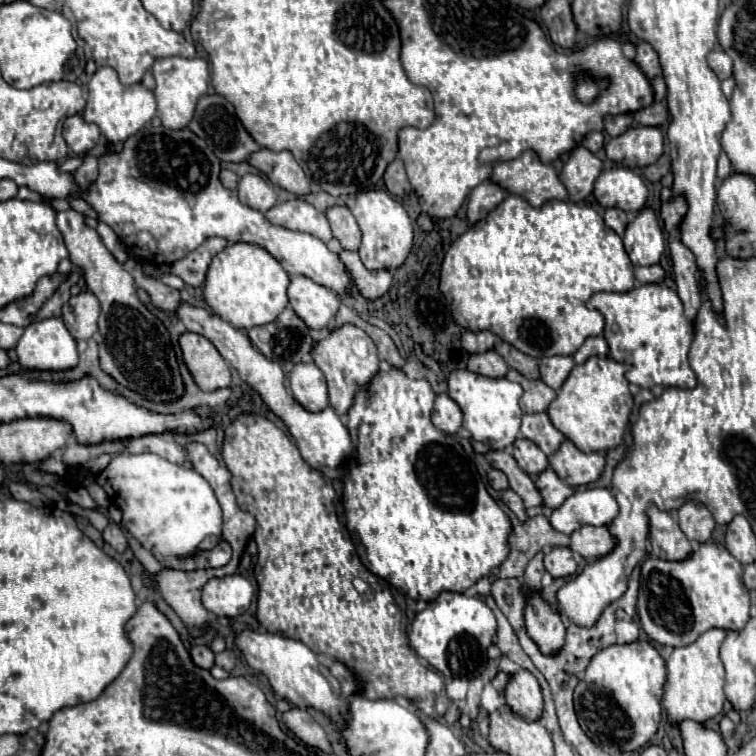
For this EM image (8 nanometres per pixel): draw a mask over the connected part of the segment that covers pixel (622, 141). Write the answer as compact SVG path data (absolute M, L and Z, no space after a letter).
M631 127L621 137L613 137L605 145L611 161L635 169L647 167L663 153L663 135L657 127Z

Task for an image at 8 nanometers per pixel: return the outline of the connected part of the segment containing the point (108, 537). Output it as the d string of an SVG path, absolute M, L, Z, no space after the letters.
M109 523L107 529L103 531L103 539L105 543L109 543L117 553L123 553L127 549L127 539L123 535L123 529L115 523Z

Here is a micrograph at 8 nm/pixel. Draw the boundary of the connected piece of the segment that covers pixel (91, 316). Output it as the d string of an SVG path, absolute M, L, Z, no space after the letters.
M83 291L79 295L73 295L63 305L63 321L69 329L69 333L79 339L91 339L91 335L97 331L97 319L99 319L99 301L91 291Z

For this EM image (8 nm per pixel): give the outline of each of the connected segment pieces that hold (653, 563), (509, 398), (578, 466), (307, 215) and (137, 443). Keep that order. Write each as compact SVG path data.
M707 541L699 543L699 547L683 561L665 561L659 557L647 557L641 565L639 579L639 603L637 613L645 633L661 643L671 647L683 647L693 643L707 629L719 627L725 631L739 631L749 621L749 591L743 585L743 565L719 543Z
M457 369L457 373L449 375L447 395L461 407L463 427L475 441L485 443L489 449L505 449L519 437L519 425L523 417L523 411L519 409L523 389L519 383L513 383L505 377L491 379L467 369Z
M569 439L549 457L549 465L567 485L589 485L599 479L605 467L605 455L583 453Z
M291 199L291 201L279 203L273 209L269 209L265 213L265 217L273 225L281 225L281 227L287 227L293 231L311 233L317 239L321 239L323 243L327 243L333 237L325 213L317 211L313 205L309 205L307 201L301 201L301 199Z
M147 435L147 437L139 437L139 439L129 439L125 441L129 453L155 453L171 463L179 463L183 465L187 461L187 455L183 451L183 447L173 441L169 435Z

